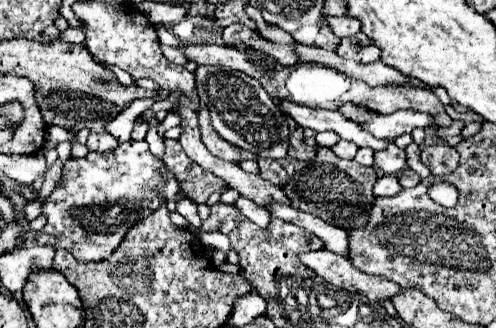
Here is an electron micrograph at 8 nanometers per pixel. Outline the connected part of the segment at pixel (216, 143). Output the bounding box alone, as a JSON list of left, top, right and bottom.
[198,106,256,162]

